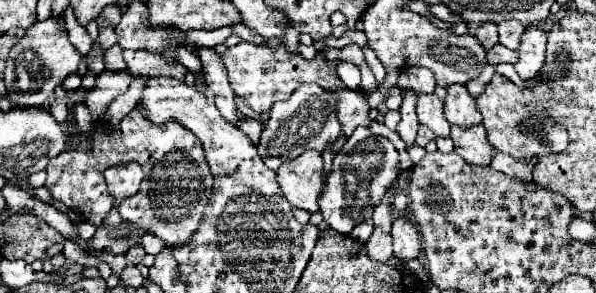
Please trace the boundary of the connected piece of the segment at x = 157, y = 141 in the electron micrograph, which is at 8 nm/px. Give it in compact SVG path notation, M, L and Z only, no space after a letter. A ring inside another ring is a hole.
M133 108L115 130L103 122L93 122L91 132L79 134L79 146L63 150L59 156L51 158L45 170L45 186L51 190L53 200L69 206L81 220L99 226L103 218L117 208L125 222L159 236L167 246L191 242L213 188L213 176L205 160L201 140L175 120L165 124L149 122L139 108ZM89 142L93 144L91 150L87 148ZM121 162L139 162L145 178L135 196L125 198L119 206L115 206L107 192L103 172Z

